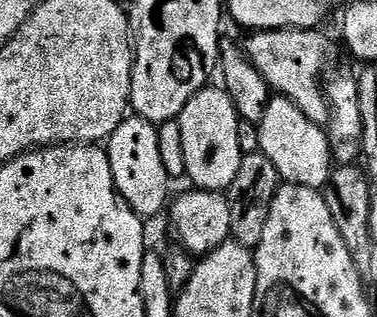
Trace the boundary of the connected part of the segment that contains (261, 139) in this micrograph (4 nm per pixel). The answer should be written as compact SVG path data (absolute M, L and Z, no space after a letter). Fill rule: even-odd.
M272 95L265 107L265 114L258 124L258 143L260 152L274 163L281 182L290 185L301 185L311 189L323 190L331 182L334 162L334 146L328 140L328 134L319 125L315 125L289 97Z

